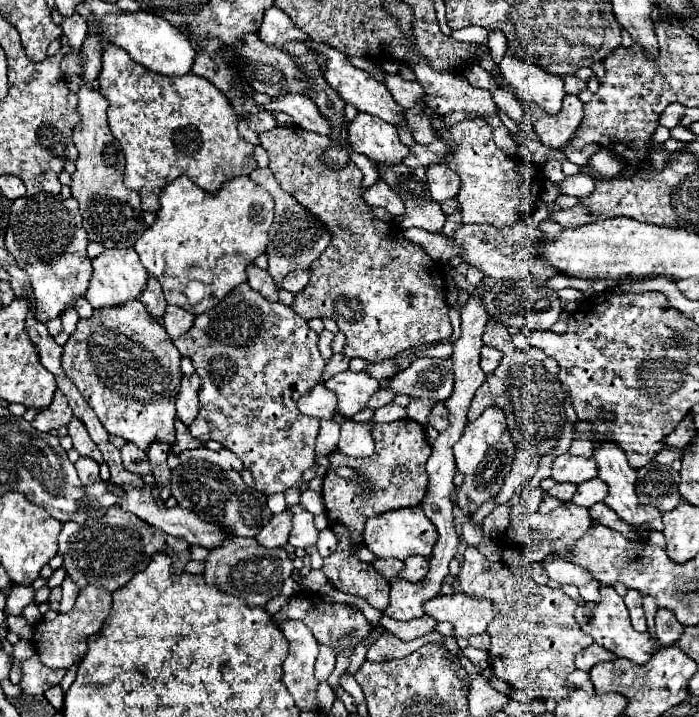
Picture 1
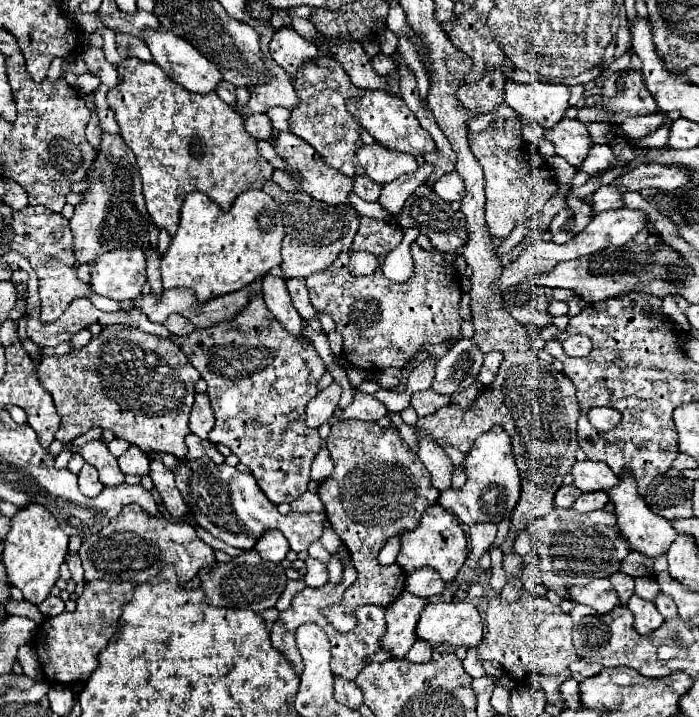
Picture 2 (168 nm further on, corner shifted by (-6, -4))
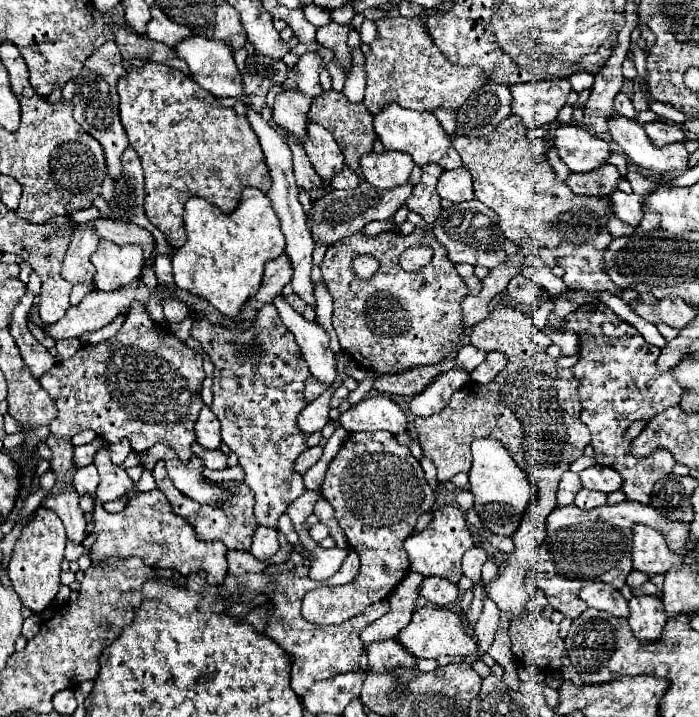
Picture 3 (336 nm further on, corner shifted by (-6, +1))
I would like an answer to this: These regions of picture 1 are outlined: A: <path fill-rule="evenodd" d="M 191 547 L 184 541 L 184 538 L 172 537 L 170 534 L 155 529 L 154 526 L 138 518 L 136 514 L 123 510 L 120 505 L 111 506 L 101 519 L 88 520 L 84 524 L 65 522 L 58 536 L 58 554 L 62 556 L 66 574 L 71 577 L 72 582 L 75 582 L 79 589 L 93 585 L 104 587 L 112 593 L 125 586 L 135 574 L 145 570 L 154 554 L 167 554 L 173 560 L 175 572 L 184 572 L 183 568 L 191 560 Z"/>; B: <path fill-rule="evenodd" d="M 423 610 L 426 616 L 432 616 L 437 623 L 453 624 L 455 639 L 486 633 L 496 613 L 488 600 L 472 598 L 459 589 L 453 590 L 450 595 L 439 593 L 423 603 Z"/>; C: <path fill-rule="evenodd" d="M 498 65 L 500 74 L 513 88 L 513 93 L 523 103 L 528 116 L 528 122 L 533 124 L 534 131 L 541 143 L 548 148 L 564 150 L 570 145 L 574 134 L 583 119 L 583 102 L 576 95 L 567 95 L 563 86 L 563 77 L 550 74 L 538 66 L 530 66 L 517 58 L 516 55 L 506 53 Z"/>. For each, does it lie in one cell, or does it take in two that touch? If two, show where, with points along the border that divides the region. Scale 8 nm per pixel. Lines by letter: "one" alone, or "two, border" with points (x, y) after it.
A: one
B: one
C: two, border (566, 95), (563, 97), (561, 109), (554, 115), (546, 113), (538, 105), (525, 106)

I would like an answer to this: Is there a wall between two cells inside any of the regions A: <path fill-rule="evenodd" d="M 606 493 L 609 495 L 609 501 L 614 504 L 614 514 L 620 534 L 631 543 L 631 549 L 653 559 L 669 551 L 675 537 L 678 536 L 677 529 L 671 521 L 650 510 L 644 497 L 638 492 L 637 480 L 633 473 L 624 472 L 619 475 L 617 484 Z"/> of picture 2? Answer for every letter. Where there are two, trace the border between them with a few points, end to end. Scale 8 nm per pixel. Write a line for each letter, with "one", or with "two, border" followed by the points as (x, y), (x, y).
A: one

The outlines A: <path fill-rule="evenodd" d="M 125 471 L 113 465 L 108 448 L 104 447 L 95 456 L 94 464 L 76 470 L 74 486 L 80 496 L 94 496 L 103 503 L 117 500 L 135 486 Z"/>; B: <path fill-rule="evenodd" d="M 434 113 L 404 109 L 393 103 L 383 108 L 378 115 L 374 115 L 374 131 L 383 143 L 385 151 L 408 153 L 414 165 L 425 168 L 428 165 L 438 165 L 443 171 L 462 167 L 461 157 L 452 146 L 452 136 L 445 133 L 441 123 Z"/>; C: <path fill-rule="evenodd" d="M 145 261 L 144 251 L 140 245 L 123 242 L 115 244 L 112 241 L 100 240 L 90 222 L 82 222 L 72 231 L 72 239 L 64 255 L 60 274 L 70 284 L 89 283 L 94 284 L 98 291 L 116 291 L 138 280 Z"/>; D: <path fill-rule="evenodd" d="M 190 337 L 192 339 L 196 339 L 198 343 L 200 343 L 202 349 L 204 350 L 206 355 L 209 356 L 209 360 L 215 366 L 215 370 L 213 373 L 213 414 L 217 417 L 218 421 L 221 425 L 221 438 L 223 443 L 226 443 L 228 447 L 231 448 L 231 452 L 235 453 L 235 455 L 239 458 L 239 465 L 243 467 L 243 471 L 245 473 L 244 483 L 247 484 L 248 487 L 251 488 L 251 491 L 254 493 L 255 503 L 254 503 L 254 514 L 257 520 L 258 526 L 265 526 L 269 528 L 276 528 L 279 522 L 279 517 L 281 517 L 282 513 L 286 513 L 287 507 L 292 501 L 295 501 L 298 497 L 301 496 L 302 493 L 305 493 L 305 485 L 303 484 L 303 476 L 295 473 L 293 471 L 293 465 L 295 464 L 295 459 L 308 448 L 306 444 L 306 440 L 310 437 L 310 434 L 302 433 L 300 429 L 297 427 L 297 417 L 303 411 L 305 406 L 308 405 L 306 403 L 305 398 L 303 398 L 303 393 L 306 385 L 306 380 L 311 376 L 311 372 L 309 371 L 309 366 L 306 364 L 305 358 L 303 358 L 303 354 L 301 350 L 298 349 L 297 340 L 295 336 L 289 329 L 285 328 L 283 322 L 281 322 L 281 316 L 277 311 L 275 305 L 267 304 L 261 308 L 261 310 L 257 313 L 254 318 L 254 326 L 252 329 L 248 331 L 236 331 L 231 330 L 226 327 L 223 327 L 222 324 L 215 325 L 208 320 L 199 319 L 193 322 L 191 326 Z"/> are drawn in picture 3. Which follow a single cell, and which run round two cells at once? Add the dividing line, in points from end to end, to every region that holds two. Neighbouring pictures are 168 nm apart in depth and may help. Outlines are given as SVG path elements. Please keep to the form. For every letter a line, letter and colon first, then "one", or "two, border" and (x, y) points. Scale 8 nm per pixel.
A: two, border (94, 463), (99, 476), (95, 496)
B: one
C: two, border (100, 240), (89, 258), (95, 269), (94, 283)
D: one

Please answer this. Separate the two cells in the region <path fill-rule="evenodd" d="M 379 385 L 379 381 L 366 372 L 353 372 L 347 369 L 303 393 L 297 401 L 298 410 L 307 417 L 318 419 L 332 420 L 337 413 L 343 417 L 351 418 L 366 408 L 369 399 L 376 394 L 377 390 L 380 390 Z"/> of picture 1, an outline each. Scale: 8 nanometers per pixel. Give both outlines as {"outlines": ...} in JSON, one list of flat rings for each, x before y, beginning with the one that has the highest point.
{"outlines":[[[347,369,324,381,323,384,336,394,337,413,351,418,366,408,369,399,380,390,378,380,366,372]],[[316,384,297,401,298,410,307,417,332,420,337,414,336,394,323,384]]]}

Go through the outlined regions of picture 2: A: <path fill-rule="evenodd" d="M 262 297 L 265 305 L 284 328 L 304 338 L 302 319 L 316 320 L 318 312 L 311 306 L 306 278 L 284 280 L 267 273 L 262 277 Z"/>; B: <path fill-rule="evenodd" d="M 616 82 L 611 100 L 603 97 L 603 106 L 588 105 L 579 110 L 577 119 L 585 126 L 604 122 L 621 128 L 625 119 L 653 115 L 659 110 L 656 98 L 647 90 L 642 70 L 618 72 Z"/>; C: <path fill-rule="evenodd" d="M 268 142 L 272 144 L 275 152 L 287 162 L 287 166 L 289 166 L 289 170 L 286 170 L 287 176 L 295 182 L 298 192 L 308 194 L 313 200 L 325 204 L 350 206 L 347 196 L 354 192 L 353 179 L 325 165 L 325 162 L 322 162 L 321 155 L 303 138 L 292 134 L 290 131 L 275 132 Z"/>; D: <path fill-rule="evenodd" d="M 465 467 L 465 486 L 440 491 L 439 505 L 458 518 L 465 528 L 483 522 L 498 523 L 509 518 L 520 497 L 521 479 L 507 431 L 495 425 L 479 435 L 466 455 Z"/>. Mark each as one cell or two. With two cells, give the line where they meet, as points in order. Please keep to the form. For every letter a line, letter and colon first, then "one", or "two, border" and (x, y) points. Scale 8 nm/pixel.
A: two, border (286, 281), (286, 290), (292, 305), (302, 318)
B: one
C: one
D: one

